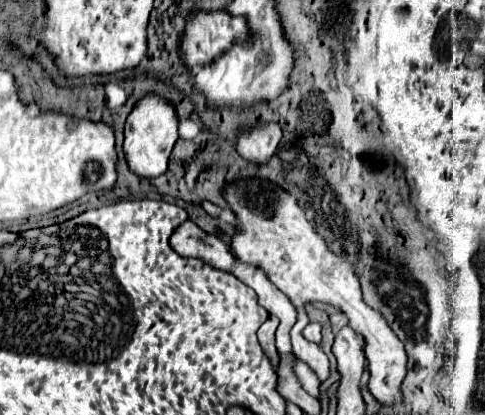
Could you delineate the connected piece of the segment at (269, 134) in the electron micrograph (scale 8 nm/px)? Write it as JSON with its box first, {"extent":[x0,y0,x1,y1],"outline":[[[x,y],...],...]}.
{"extent":[237,123,281,165],"outline":[[[267,123],[263,127],[255,127],[249,133],[239,135],[237,151],[243,159],[253,161],[255,165],[263,165],[271,161],[271,157],[277,153],[279,143],[281,143],[281,129],[279,125]]]}

